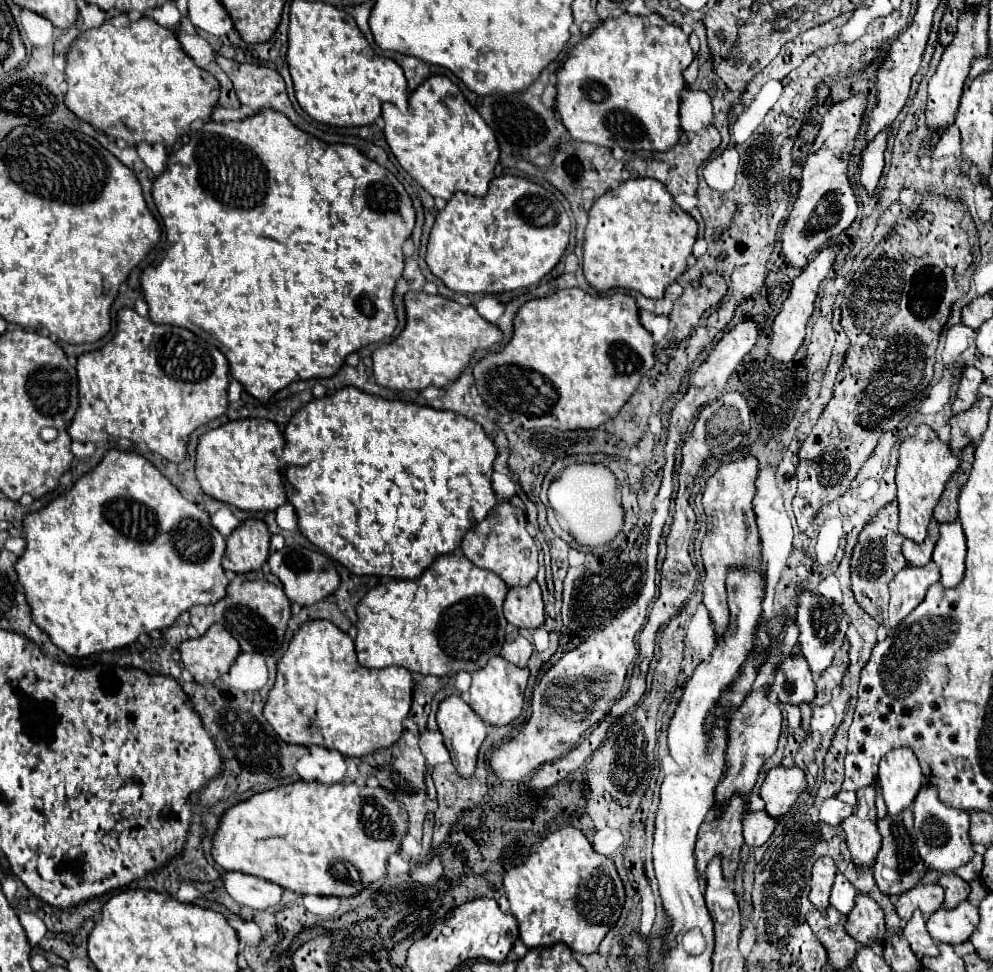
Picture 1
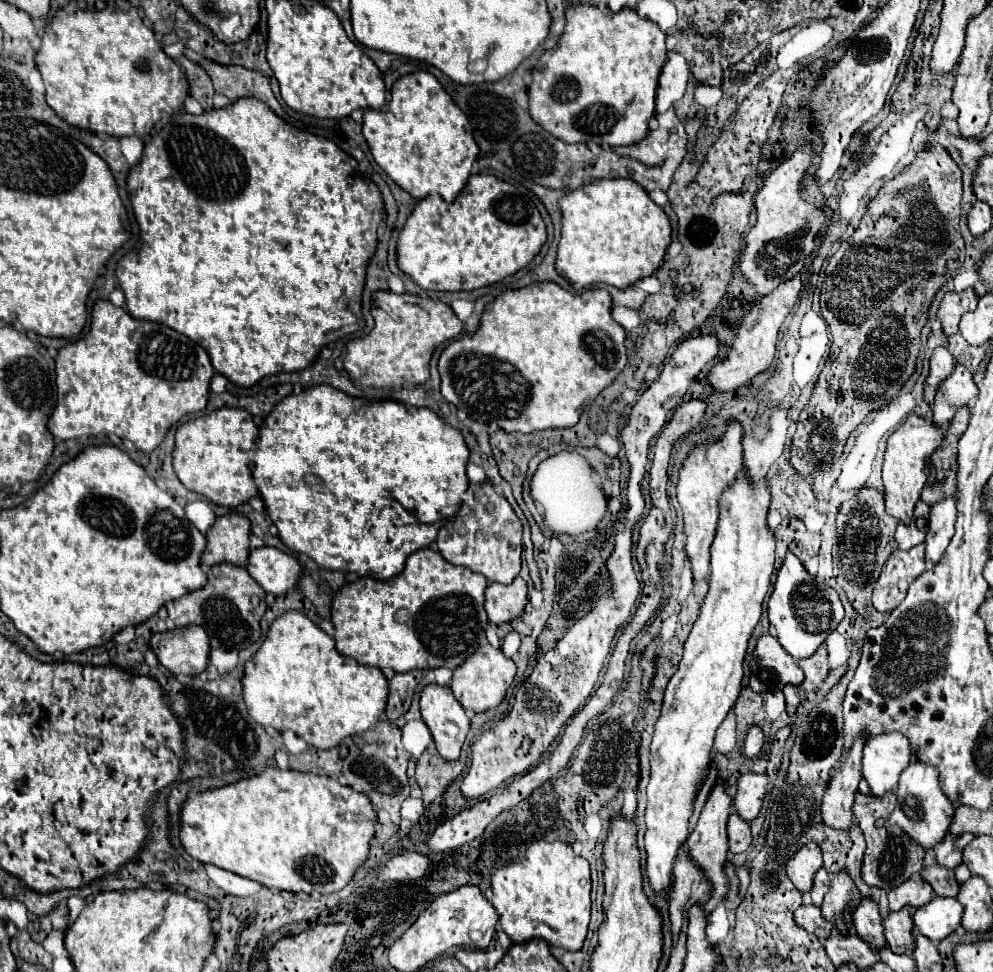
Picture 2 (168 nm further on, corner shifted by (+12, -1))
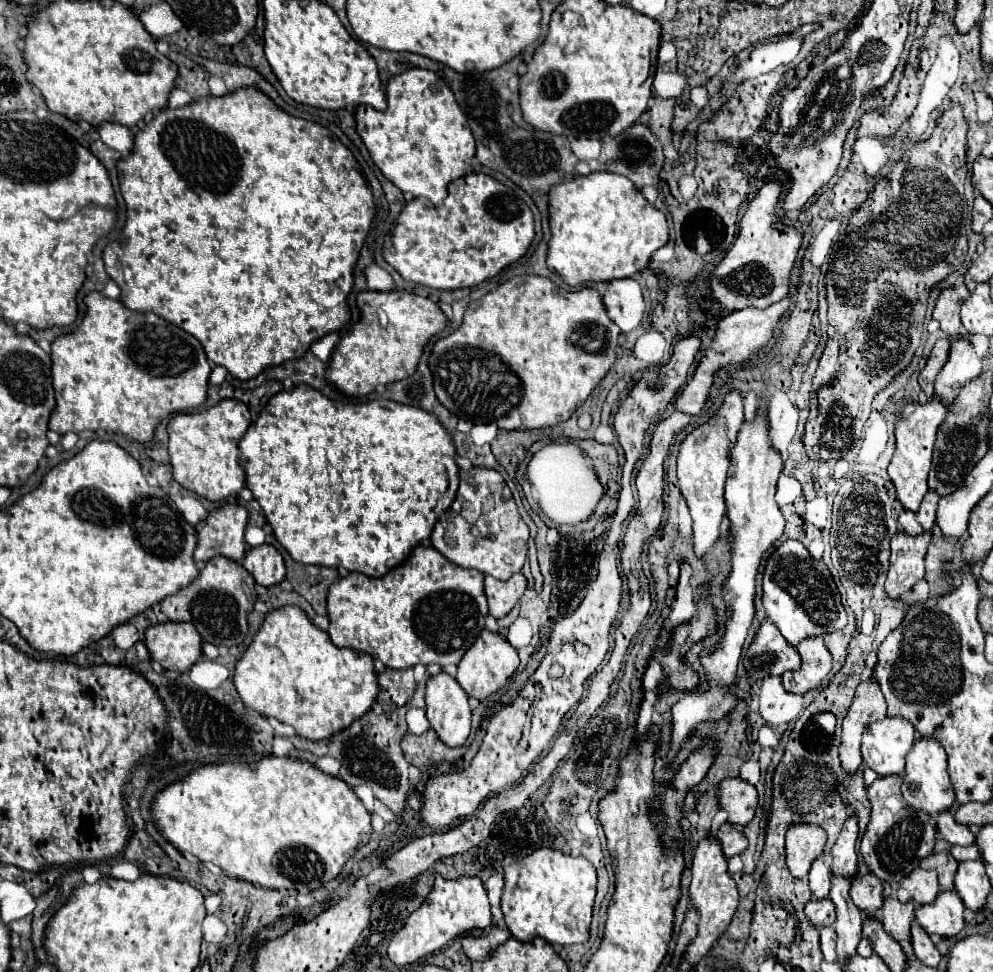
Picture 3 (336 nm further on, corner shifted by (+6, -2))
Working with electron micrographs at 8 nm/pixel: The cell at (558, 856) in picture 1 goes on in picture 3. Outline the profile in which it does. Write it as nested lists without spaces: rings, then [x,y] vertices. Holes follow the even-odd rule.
[[[536,849],[528,857],[504,867],[504,875],[502,913],[514,939],[530,941],[542,937],[558,945],[588,941],[596,895],[596,869],[588,859],[570,857],[556,849]]]

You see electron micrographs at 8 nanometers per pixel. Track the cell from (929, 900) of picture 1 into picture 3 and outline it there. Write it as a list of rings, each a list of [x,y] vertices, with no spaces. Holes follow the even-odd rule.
[[[918,867],[900,881],[900,889],[896,897],[904,903],[914,901],[918,905],[924,905],[924,903],[932,903],[938,891],[940,887],[938,887],[938,877],[934,875],[934,871],[926,871]]]

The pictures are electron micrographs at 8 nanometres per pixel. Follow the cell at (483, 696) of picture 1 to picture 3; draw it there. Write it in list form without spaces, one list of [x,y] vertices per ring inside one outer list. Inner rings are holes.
[[[482,629],[482,633],[478,635],[478,641],[474,641],[474,645],[470,645],[470,649],[466,651],[466,657],[462,657],[462,661],[458,663],[456,681],[468,693],[468,697],[482,701],[488,695],[492,695],[494,691],[498,691],[502,685],[506,685],[508,677],[516,671],[518,663],[520,663],[518,653],[508,643],[508,639],[504,639],[500,633]]]

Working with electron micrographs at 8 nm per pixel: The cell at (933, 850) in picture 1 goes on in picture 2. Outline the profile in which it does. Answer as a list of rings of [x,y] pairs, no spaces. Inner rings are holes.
[[[912,762],[900,774],[896,796],[898,796],[898,806],[890,818],[924,850],[934,850],[936,844],[940,844],[940,840],[944,840],[944,836],[948,834],[948,824],[952,822],[954,816],[954,806],[940,790],[938,770],[922,762]]]

